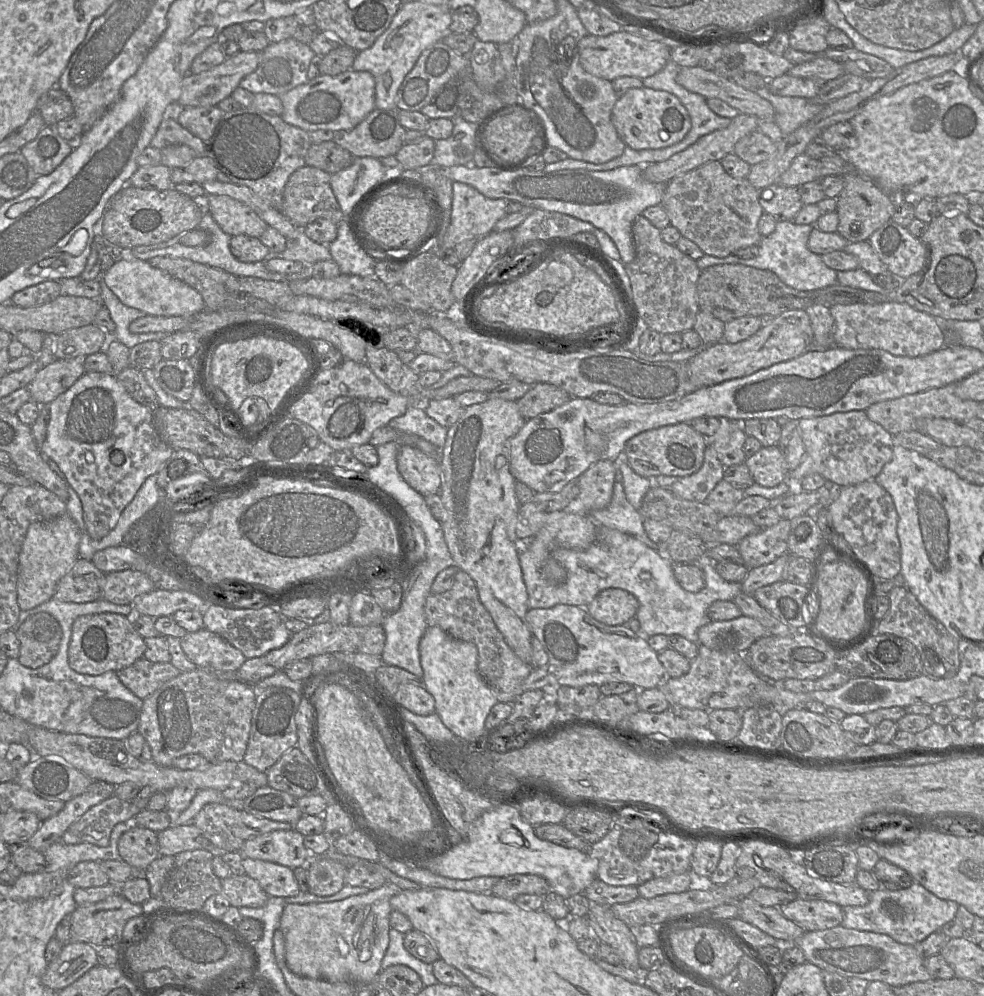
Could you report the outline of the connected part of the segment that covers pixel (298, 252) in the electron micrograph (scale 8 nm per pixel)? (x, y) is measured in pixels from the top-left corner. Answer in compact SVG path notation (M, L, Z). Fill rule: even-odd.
M298 228L298 236L295 239L287 239L286 248L282 253L270 252L267 259L272 257L300 261L304 264L332 260L328 245L311 240L302 228Z

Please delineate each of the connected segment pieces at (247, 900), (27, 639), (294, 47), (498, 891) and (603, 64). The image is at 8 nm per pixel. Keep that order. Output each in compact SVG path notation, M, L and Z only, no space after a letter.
M246 874L233 875L221 881L222 894L233 907L263 907L268 901L268 894L260 884Z
M46 612L29 616L22 624L12 628L20 644L18 661L25 667L36 669L51 661L57 654L62 639L58 621Z
M294 38L270 43L260 52L260 61L257 68L244 77L240 81L239 86L253 94L268 93L282 95L308 81L307 71L315 55L315 52L313 52L308 44L302 43Z
M514 874L502 877L493 886L491 893L495 896L514 900L521 894L539 894L544 896L550 891L545 878L535 874Z
M621 30L606 36L588 34L578 42L579 60L589 73L614 80L633 76L644 79L662 70L671 59L671 48L662 41L650 40L628 30Z

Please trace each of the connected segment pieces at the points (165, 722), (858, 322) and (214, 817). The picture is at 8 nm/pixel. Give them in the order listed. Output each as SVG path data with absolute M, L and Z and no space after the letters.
M204 669L182 672L143 700L137 731L150 746L152 762L172 767L175 759L200 754L210 763L243 761L258 691L236 678Z
M906 303L836 304L829 309L834 319L833 347L850 350L881 349L895 356L917 357L945 346L942 323L932 315L916 310Z
M225 803L207 804L195 816L192 824L199 828L211 842L216 849L217 855L222 855L225 852L239 852L247 840L259 835L267 834L275 830L292 830L294 828L289 823L257 817L247 813L245 810L235 810Z

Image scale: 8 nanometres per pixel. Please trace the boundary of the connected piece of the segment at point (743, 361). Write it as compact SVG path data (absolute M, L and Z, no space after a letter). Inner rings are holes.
M804 309L788 310L774 317L749 338L731 344L724 342L706 346L688 361L691 382L709 387L721 382L748 376L774 364L796 358L812 347L813 330Z

